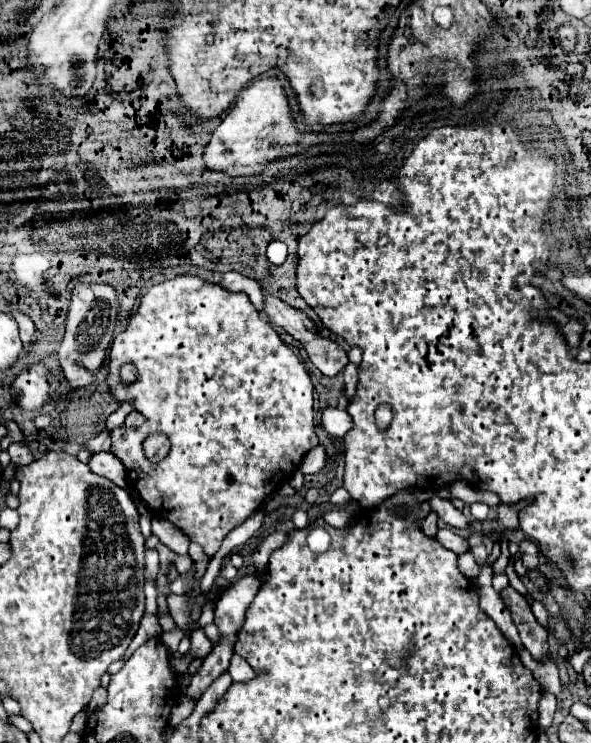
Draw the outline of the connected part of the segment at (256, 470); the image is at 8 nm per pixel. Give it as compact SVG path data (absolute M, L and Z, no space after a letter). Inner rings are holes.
M187 274L185 276L175 276L173 280L155 284L141 298L141 304L139 304L137 312L129 318L127 330L123 334L117 334L115 340L113 340L111 356L109 356L107 384L109 384L109 392L115 396L117 402L131 402L135 406L135 410L141 412L147 418L147 422L143 426L139 426L139 430L127 430L125 426L113 428L109 432L111 454L115 454L123 462L123 466L127 468L127 474L131 476L131 482L133 482L135 490L139 492L139 498L151 508L149 514L155 516L155 518L165 518L171 524L175 524L179 530L183 530L187 534L187 538L191 542L197 542L199 546L203 546L203 552L209 558L219 550L223 538L233 528L243 524L253 512L257 512L263 506L267 496L277 492L277 488L283 484L283 480L287 480L287 478L291 480L291 476L299 468L303 456L319 444L317 434L315 434L315 424L313 424L313 382L311 382L307 370L303 368L303 364L299 362L299 358L277 336L277 332L269 326L269 322L255 310L255 306L249 302L245 292L229 292L229 290L221 288L219 284L205 282L197 276L187 276ZM127 362L135 364L137 370L139 370L139 380L131 386L123 386L121 378L119 378L119 368ZM153 432L163 432L171 440L171 452L161 462L149 462L145 458L145 452L143 452L143 446L141 446L143 440Z

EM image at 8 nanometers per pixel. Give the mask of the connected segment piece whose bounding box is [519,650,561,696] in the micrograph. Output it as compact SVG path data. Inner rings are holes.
M527 650L519 652L521 662L525 668L529 668L535 676L535 680L543 686L545 692L551 692L555 696L561 694L561 680L559 680L559 670L555 660L551 658L551 662L535 662L535 658L531 658L531 654L527 654Z

